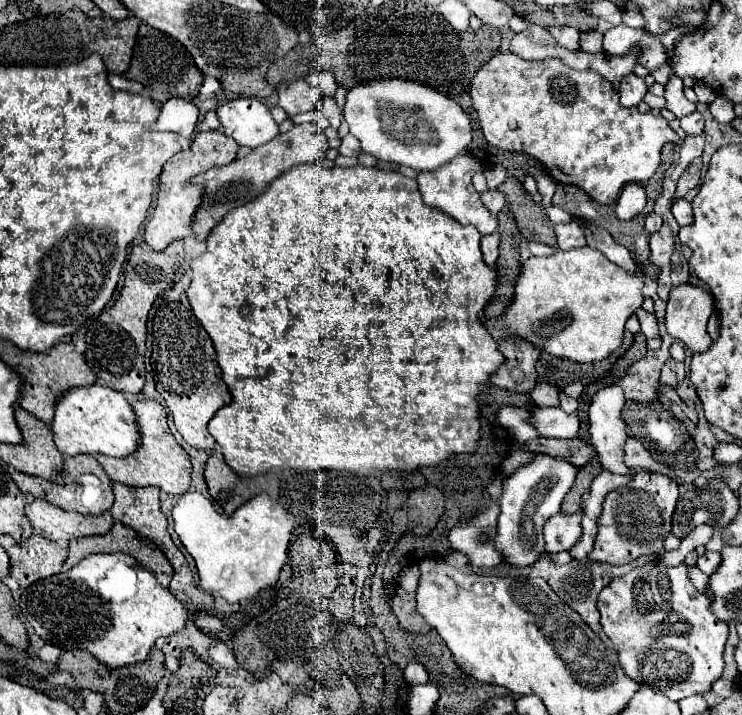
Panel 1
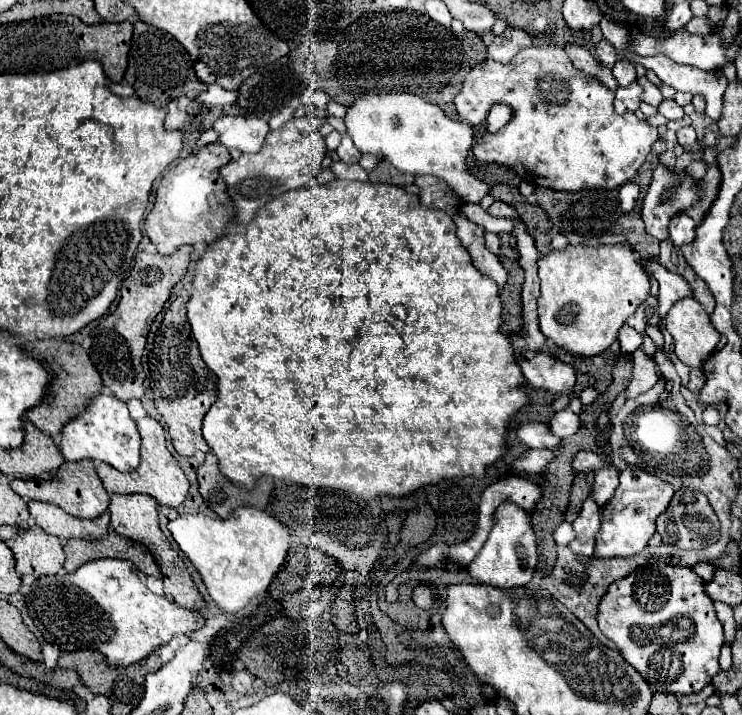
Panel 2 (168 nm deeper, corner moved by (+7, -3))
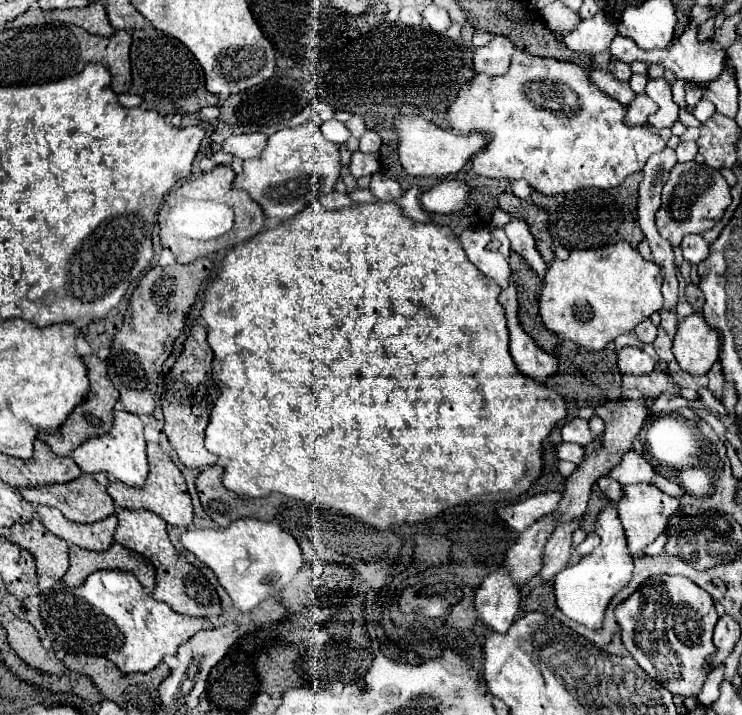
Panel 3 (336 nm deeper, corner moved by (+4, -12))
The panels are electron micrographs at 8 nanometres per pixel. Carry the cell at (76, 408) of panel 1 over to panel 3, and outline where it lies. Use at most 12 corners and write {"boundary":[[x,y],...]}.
{"boundary":[[114,410],[112,428],[70,456],[82,472],[128,486],[148,474],[142,420]]}

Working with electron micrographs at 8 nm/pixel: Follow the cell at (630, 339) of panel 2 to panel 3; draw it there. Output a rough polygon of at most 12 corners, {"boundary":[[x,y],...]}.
{"boundary":[[644,350],[618,352],[622,374],[648,374],[654,362]]}

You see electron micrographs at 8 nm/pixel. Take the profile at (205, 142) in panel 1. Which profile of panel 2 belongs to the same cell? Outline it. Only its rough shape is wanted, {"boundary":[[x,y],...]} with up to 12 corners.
{"boundary":[[221,143],[163,175],[145,231],[161,255],[235,219]]}

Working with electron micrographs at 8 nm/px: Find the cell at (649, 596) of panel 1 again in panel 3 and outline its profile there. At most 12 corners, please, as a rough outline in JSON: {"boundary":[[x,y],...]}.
{"boundary":[[654,576],[614,610],[626,650],[674,696],[716,652],[712,596]]}

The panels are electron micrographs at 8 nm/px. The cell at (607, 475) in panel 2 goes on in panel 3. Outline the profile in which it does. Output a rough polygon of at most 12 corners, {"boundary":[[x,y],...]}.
{"boundary":[[616,502],[598,514],[600,546],[554,578],[558,608],[600,628],[632,578]]}

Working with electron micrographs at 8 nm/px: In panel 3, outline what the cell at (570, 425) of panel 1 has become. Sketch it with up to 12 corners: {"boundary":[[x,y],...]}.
{"boundary":[[574,418],[562,428],[564,442],[592,442],[588,422]]}

